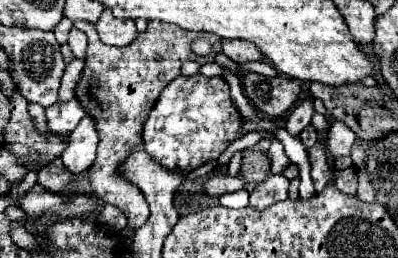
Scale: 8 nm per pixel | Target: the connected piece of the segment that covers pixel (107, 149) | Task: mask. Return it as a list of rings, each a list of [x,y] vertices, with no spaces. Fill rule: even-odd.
[[[75,21],[75,27],[89,37],[89,45],[85,51],[85,69],[77,85],[77,97],[81,105],[85,107],[85,111],[97,121],[97,131],[99,131],[97,161],[89,169],[91,187],[97,199],[121,209],[121,213],[125,213],[127,217],[127,229],[135,231],[149,219],[149,205],[145,203],[145,197],[141,195],[141,191],[137,191],[135,185],[127,183],[119,175],[119,163],[127,157],[133,145],[141,143],[143,123],[153,103],[159,99],[161,91],[177,75],[181,75],[179,71],[181,63],[185,61],[199,63],[205,59],[215,61],[215,57],[221,53],[221,39],[217,39],[217,35],[185,31],[181,27],[173,27],[171,23],[149,21],[147,31],[139,33],[133,43],[125,47],[111,47],[101,43],[93,23]],[[197,37],[209,37],[209,41],[213,43],[211,55],[197,57],[191,51],[191,41],[195,41]]]

